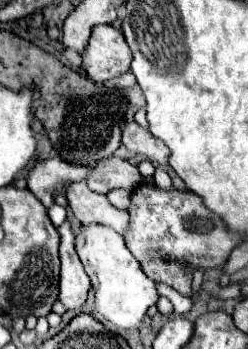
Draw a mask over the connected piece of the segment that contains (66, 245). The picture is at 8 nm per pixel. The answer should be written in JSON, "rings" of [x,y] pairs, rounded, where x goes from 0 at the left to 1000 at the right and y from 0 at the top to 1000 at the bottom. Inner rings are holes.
{"rings":[[[258,636],[234,653],[242,670],[242,751],[250,751],[250,774],[242,774],[242,837],[234,837],[234,860],[258,871],[266,888],[315,888],[355,848],[363,831],[363,797],[339,779],[339,762],[306,728],[298,711],[298,665],[282,636]]]}

